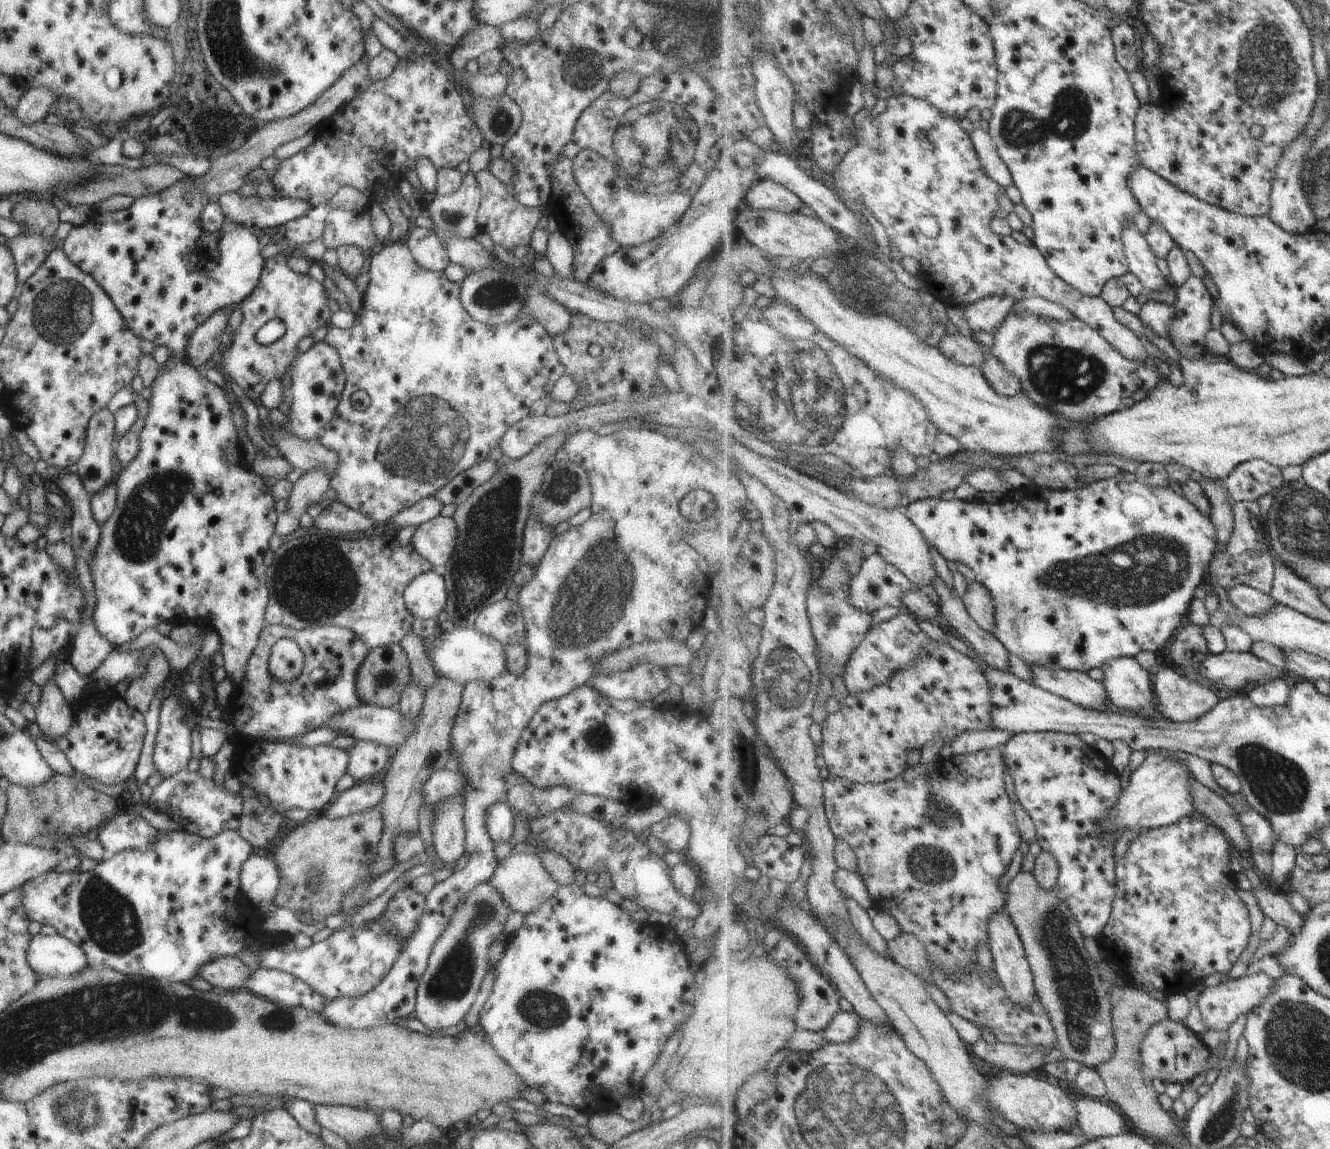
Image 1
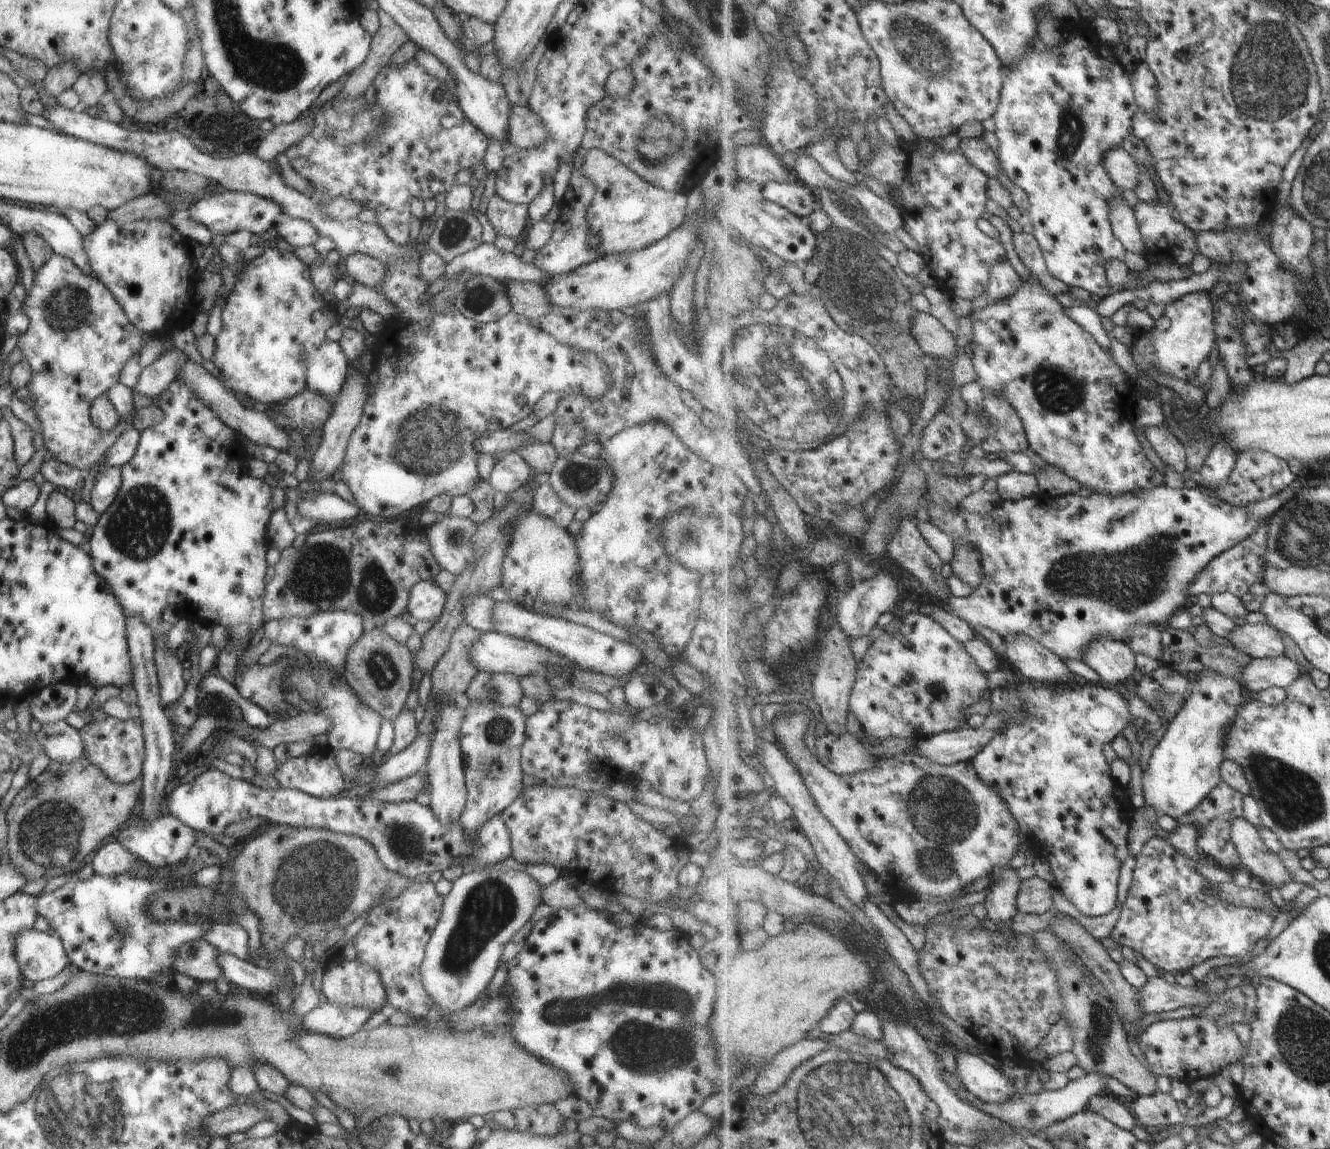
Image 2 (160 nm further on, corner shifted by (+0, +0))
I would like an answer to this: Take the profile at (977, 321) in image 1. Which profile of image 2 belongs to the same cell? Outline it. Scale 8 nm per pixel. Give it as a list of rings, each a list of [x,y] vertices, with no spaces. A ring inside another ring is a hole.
[[[997,262],[993,266],[991,282],[987,290],[987,306],[1013,298],[1021,282],[1023,280],[1009,262]]]

